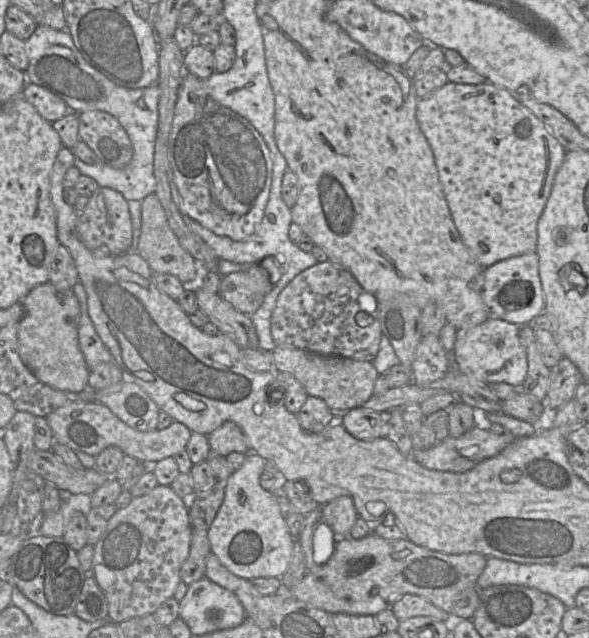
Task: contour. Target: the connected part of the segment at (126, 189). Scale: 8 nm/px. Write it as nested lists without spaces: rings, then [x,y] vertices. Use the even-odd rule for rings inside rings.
[[[38,26],[25,44],[29,59],[29,66],[24,72],[27,83],[53,92],[65,101],[69,111],[76,114],[88,111],[102,111],[111,114],[125,129],[131,141],[133,156],[130,163],[124,168],[116,169],[102,163],[83,164],[77,157],[74,160],[74,167],[79,170],[81,175],[93,178],[99,187],[120,192],[127,201],[142,201],[145,197],[154,194],[156,189],[154,153],[158,132],[158,85],[139,89],[127,89],[116,85],[83,58],[67,30]]]

